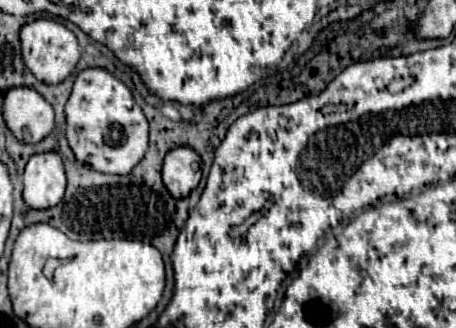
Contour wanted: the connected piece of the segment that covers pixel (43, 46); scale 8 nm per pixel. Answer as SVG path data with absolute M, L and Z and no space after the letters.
M36 19L32 23L26 23L20 29L20 41L22 41L22 57L26 67L34 73L36 79L44 83L64 81L74 71L80 59L80 47L76 35L68 27L52 19Z

